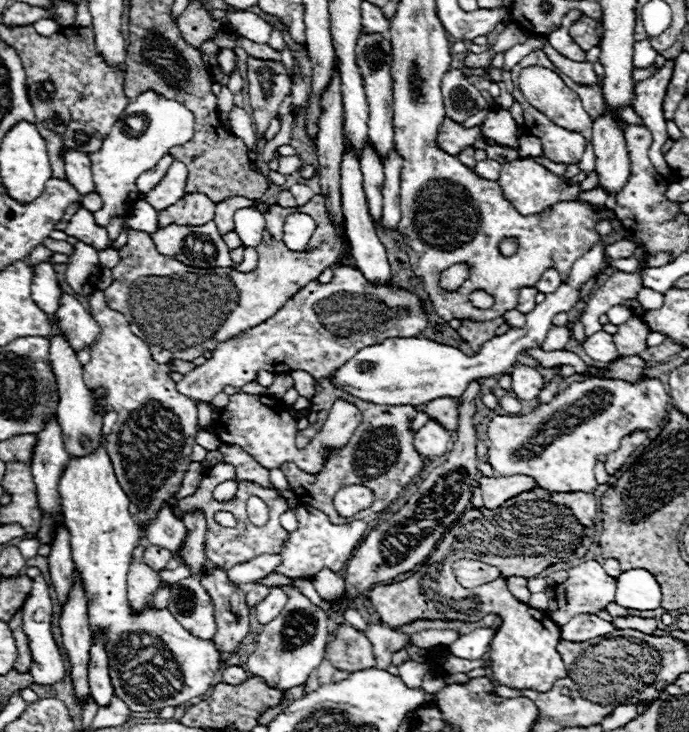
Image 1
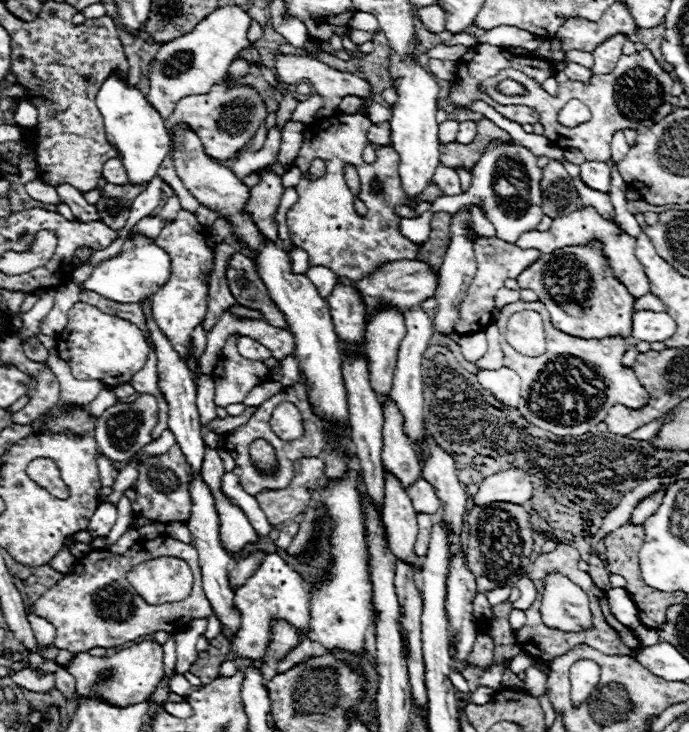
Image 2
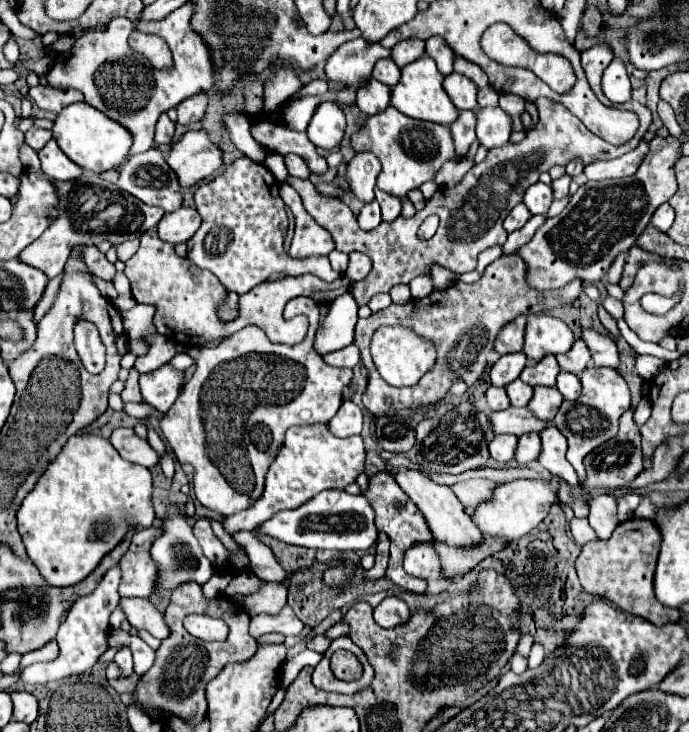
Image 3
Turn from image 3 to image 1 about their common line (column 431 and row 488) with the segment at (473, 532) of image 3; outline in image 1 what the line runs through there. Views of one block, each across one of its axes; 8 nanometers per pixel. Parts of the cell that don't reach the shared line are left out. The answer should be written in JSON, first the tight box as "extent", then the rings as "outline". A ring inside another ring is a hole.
{"extent":[478,476,538,510],"outline":[[[482,476],[478,480],[480,484],[480,492],[482,492],[482,498],[484,498],[484,508],[488,510],[496,510],[498,506],[502,506],[508,498],[524,492],[524,490],[530,490],[534,486],[538,486],[532,478],[528,476],[498,476],[498,478],[486,478]]]}

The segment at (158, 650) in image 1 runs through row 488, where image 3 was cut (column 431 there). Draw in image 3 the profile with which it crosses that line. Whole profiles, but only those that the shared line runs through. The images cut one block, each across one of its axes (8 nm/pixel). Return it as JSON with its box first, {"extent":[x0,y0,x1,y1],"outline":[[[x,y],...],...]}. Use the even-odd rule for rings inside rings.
{"extent":[390,56,458,126],"outline":[[[422,56],[416,62],[402,68],[402,78],[392,88],[390,104],[396,110],[400,110],[402,114],[406,114],[406,116],[410,116],[414,120],[428,120],[428,122],[434,122],[434,124],[450,126],[458,118],[458,108],[452,104],[448,94],[444,92],[442,80],[444,80],[444,76],[438,72],[434,60],[428,58],[428,56]]]}

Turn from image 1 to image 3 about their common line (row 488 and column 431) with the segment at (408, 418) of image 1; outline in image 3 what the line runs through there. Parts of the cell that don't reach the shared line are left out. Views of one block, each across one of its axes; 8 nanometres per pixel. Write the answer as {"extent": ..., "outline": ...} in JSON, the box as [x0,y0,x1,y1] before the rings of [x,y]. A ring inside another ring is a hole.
{"extent":[354,254,582,416],"outline":[[[514,254],[514,256],[500,256],[496,262],[492,262],[476,284],[456,282],[448,290],[434,290],[426,298],[420,300],[412,298],[402,306],[390,304],[388,308],[372,314],[370,318],[358,320],[354,344],[360,348],[362,362],[370,372],[368,386],[362,396],[364,406],[374,416],[382,416],[390,408],[416,408],[416,406],[428,406],[432,402],[438,402],[440,398],[444,398],[444,394],[448,392],[450,384],[456,378],[462,378],[468,386],[472,386],[484,372],[486,356],[492,350],[494,338],[504,324],[508,324],[520,314],[528,316],[536,312],[544,312],[548,308],[572,304],[578,298],[580,290],[582,290],[582,282],[568,282],[562,290],[548,290],[540,298],[540,290],[536,288],[532,290],[532,286],[528,286],[526,282],[524,260],[518,254]],[[396,324],[408,326],[436,344],[438,350],[436,366],[418,382],[418,386],[408,386],[408,388],[390,386],[388,382],[384,382],[384,378],[378,376],[378,370],[370,358],[370,334],[374,334],[380,326],[396,326]]]}

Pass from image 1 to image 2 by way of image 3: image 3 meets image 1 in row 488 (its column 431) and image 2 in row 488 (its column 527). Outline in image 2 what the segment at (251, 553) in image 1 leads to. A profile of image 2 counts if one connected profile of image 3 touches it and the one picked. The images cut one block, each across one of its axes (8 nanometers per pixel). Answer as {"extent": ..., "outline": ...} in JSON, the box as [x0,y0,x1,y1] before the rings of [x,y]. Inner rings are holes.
{"extent":[132,444,192,522],"outline":[[[174,444],[166,454],[154,456],[150,460],[144,460],[140,466],[138,480],[134,482],[134,490],[138,494],[138,500],[132,504],[132,510],[136,516],[144,516],[156,522],[188,522],[192,498],[188,484],[192,480],[192,468],[186,462],[186,456],[182,454],[180,446]]]}

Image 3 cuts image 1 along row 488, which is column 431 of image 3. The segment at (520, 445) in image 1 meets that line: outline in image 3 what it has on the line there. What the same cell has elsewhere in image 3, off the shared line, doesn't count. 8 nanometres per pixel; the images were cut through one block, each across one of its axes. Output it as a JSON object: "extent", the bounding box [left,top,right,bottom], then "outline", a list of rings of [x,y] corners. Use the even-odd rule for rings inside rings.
{"extent":[404,544,452,594],"outline":[[[416,544],[404,556],[404,570],[416,578],[424,578],[428,582],[426,594],[440,594],[444,592],[452,580],[444,578],[440,572],[438,556],[432,544]]]}

